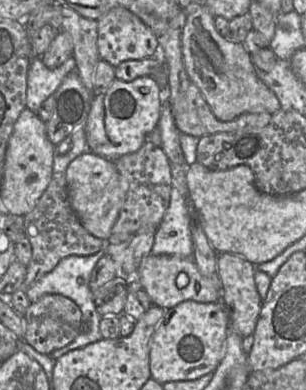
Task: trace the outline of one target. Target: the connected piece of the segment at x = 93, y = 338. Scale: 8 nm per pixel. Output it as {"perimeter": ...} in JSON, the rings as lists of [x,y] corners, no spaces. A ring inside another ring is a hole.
{"perimeter":[[[104,245],[100,251],[93,255],[70,255],[63,258],[52,271],[45,274],[42,278],[25,290],[28,300],[31,303],[37,302],[43,295],[46,294],[61,294],[72,299],[80,308],[83,321],[86,321],[89,324],[89,332],[80,332],[67,346],[57,349],[50,354],[54,360],[71,350],[84,347],[103,338],[99,327],[102,316],[96,310],[94,294],[90,290],[89,282],[91,273],[96,263],[105,254],[106,246],[107,245]]]}

